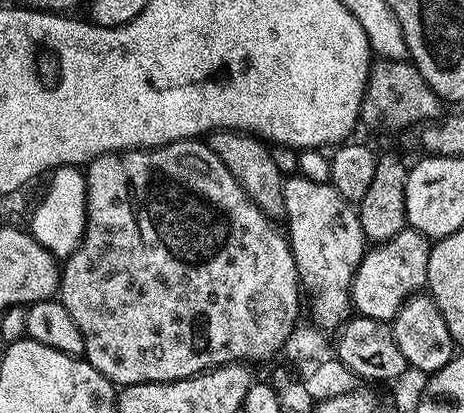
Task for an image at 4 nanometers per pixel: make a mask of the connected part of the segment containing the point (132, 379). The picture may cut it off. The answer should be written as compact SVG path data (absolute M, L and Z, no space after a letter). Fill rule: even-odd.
M196 138L196 139L180 139L180 140L179 140L179 141L175 141L175 142L174 142L174 143L168 143L168 144L167 144L167 145L163 145L163 146L162 146L162 147L155 147L155 148L152 148L152 149L130 149L130 150L127 150L127 151L108 151L108 152L107 152L107 153L106 153L106 154L105 154L105 155L99 155L99 156L96 156L96 157L94 157L94 158L92 158L92 159L90 159L90 160L89 160L89 162L88 162L88 164L87 164L87 170L86 170L86 171L85 171L85 172L84 172L84 177L85 177L85 231L84 231L84 232L83 232L83 233L82 233L82 235L81 235L81 240L80 240L80 241L79 241L79 243L78 243L78 245L77 245L77 247L76 247L76 249L74 249L74 250L73 250L73 252L72 252L72 253L71 253L71 254L69 254L69 258L68 258L68 259L66 259L66 260L64 260L64 263L63 263L63 266L62 266L62 267L61 267L61 268L60 268L60 272L61 272L61 281L60 281L60 284L59 284L59 298L60 298L60 300L61 300L61 304L62 304L62 305L63 305L63 306L64 306L64 307L66 307L66 309L68 309L68 311L69 311L69 312L70 312L70 313L71 313L71 321L75 321L75 325L79 325L79 333L83 333L83 345L84 345L84 346L85 346L85 354L84 354L84 356L83 356L83 358L84 358L84 360L85 360L85 362L87 362L87 363L89 363L89 364L91 364L91 365L92 365L92 366L93 366L93 367L94 367L94 368L95 368L95 370L97 370L97 371L98 371L98 373L99 373L99 374L101 374L101 375L104 375L104 376L105 376L105 378L106 378L106 379L108 379L108 380L109 380L109 382L110 382L110 383L112 383L112 384L114 384L114 385L124 385L124 384L127 384L127 383L166 383L166 382L167 382L167 381L175 381L175 380L176 380L176 379L186 379L186 378L187 378L187 377L191 377L191 376L192 376L192 375L199 375L199 374L201 374L201 372L202 372L202 371L208 371L208 370L210 370L210 369L212 369L212 368L215 368L215 367L224 367L224 366L226 366L226 365L241 365L241 364L244 364L244 363L245 363L245 362L246 362L246 361L245 361L245 360L244 360L244 359L269 359L269 358L271 358L271 357L272 357L272 355L273 355L273 354L275 354L275 353L276 353L276 351L277 351L277 350L278 350L278 352L280 352L280 351L281 351L281 350L282 350L282 348L284 348L284 345L285 345L285 343L286 343L286 342L287 342L287 341L288 341L288 337L289 337L289 335L290 335L290 334L292 334L292 333L293 333L293 332L294 332L294 331L295 331L295 328L296 328L296 327L297 327L297 325L296 325L296 323L297 323L297 295L298 295L298 296L299 296L299 280L298 280L298 278L297 278L297 266L296 266L296 265L295 265L295 261L294 261L294 260L293 260L293 250L292 250L292 249L290 249L290 247L289 247L289 245L288 245L288 242L287 242L287 241L286 241L286 238L285 238L285 237L284 237L284 236L283 236L283 235L282 235L282 234L281 234L281 236L279 236L279 235L277 235L277 233L276 233L276 231L275 231L275 230L274 230L274 229L273 229L273 228L272 228L272 227L271 227L271 226L270 226L270 225L272 225L272 224L271 224L271 223L270 223L270 220L269 220L269 219L268 219L268 218L267 218L267 217L266 217L266 216L265 216L265 215L264 215L264 213L262 213L262 212L260 212L260 210L258 210L258 208L257 208L257 207L256 207L256 206L255 206L255 204L253 204L253 203L252 203L252 201L251 201L251 200L250 200L250 199L249 199L249 197L248 197L248 195L247 195L247 193L245 193L245 192L244 192L244 190L243 190L243 188L241 188L241 187L240 187L240 185L239 185L239 184L238 184L238 183L237 183L237 181L236 181L236 179L235 179L235 177L233 177L233 176L232 176L232 175L231 175L231 173L230 173L230 172L229 172L229 171L228 171L228 169L227 169L227 165L225 165L225 164L224 164L224 163L223 163L223 161L221 161L221 160L220 160L220 159L219 159L219 157L218 157L218 156L217 156L217 155L216 155L216 154L215 154L215 153L214 153L214 152L213 152L213 151L211 151L211 150L210 150L210 146L209 146L209 144L208 144L208 142L205 142L205 141L202 141L202 140L201 140L201 139L200 139L200 138Z

